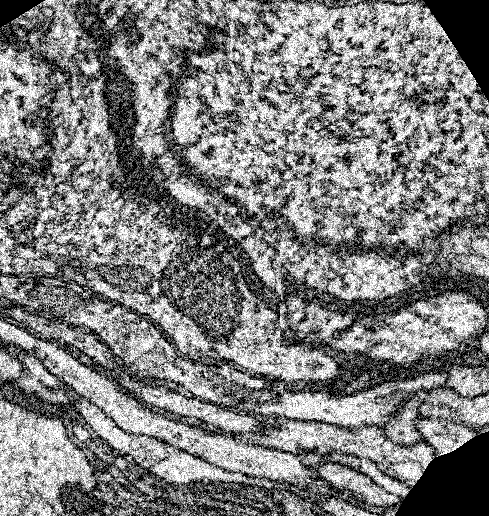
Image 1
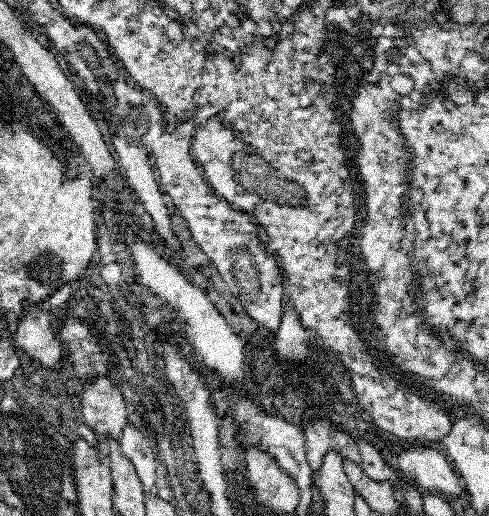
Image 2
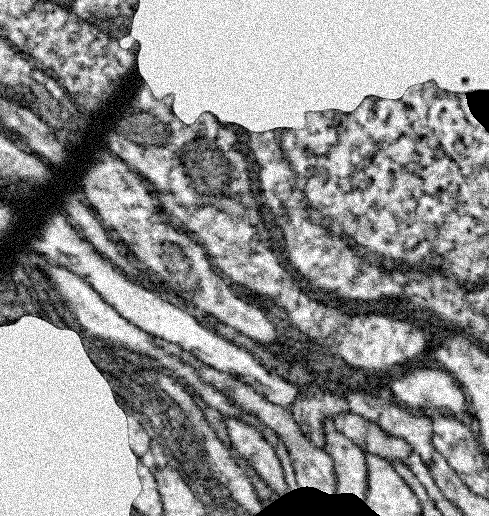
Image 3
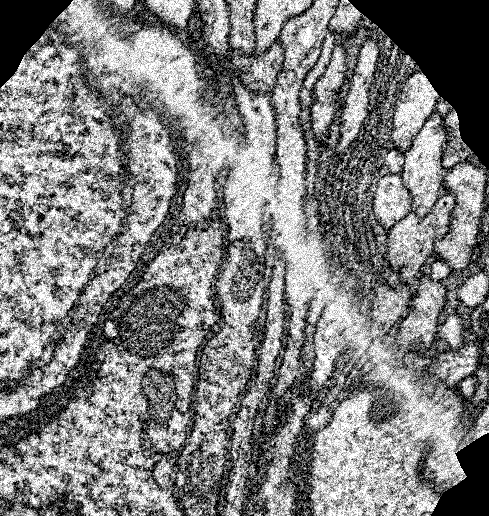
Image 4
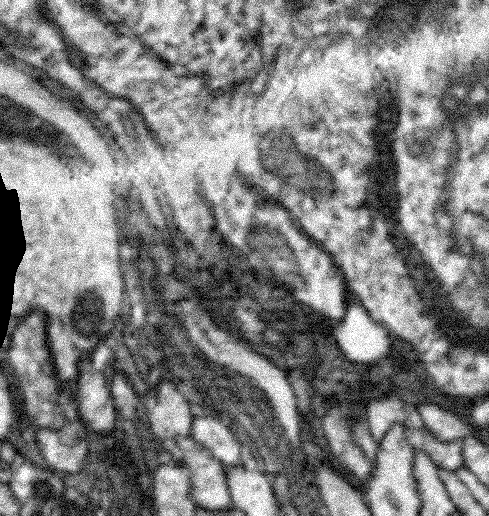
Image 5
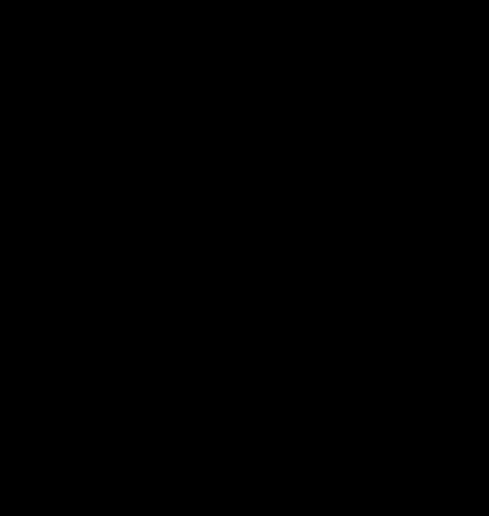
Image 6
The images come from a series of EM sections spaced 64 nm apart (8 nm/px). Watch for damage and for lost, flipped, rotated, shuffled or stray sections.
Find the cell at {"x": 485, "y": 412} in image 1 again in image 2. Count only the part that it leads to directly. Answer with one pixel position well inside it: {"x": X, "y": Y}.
{"x": 378, "y": 497}

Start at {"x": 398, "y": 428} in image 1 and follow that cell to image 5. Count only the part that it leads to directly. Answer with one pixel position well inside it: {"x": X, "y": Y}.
{"x": 385, "y": 411}

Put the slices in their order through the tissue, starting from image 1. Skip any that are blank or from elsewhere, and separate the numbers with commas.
1, 4, 3, 2, 5

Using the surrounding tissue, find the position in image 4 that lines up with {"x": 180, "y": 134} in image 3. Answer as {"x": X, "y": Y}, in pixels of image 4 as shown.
{"x": 139, "y": 360}

